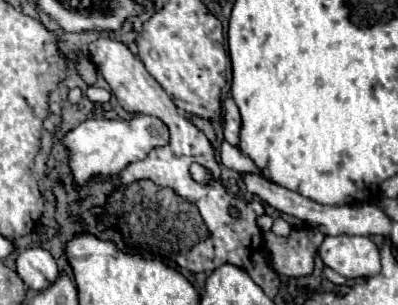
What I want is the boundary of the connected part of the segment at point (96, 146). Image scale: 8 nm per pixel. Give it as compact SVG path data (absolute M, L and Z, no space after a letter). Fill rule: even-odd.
M136 114L130 120L120 118L92 118L82 122L76 130L72 130L64 144L70 152L70 168L76 184L88 184L96 174L118 174L130 162L146 158L152 148L166 146L170 140L168 128L160 118L148 114Z

